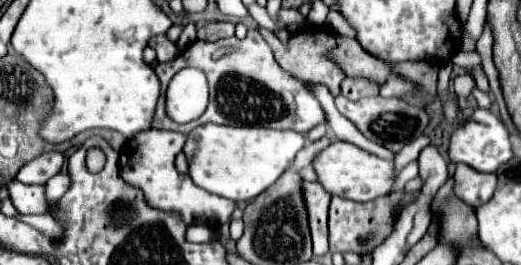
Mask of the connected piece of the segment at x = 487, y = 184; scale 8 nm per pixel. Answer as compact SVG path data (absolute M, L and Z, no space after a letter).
M457 165L455 195L465 203L469 203L471 207L487 203L493 197L495 187L497 187L497 175L475 171L469 165Z

